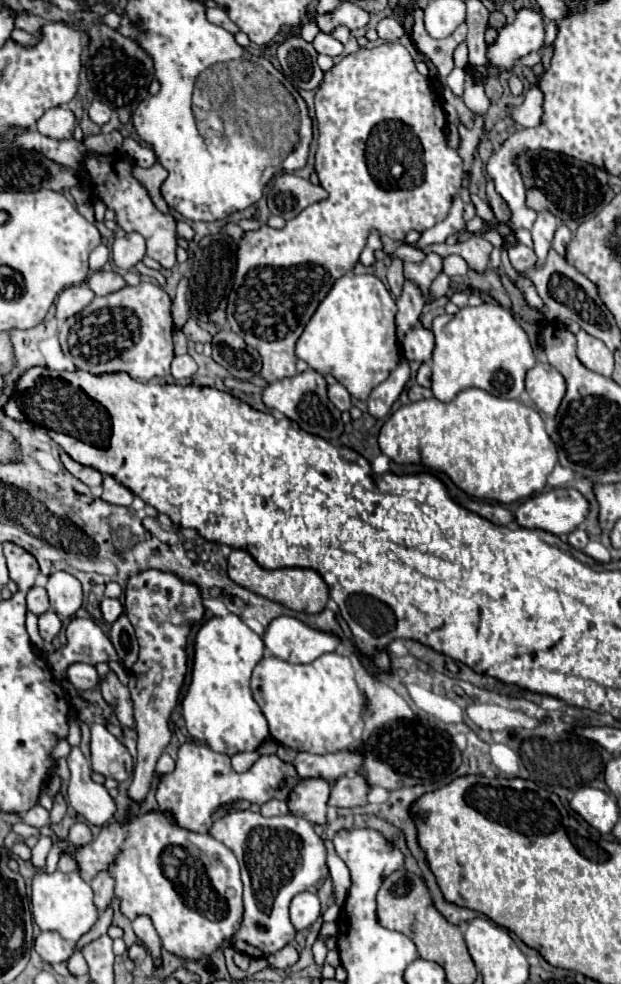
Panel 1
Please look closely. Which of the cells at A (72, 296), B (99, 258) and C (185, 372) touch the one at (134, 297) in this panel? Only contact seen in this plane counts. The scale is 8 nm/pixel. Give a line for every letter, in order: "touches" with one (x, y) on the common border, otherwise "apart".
A: touches (78, 312)
B: apart
C: touches (170, 366)

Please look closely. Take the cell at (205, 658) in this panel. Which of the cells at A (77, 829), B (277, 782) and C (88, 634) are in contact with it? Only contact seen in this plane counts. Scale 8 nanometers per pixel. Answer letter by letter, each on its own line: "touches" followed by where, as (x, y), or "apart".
A: apart
B: touches (211, 748)
C: apart

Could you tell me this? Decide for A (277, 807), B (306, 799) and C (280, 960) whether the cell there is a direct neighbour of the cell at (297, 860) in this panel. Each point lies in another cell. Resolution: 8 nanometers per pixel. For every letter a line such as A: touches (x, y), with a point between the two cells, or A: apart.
A: touches (273, 815)
B: touches (301, 816)
C: touches (279, 949)

